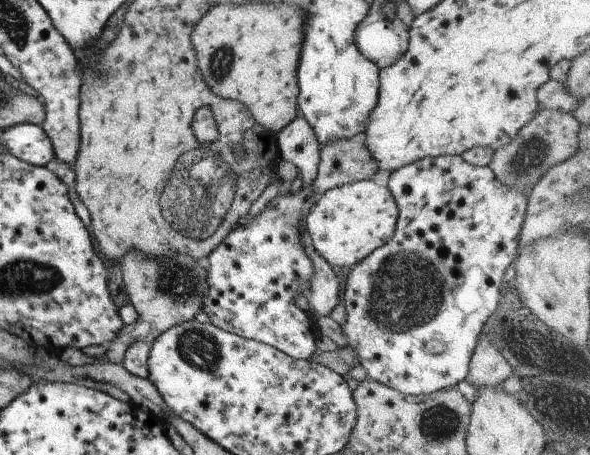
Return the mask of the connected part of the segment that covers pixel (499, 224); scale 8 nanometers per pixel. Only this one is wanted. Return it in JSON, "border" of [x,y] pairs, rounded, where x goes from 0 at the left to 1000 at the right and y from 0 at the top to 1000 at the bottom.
{"border":[[[781,343],[717,345],[681,363],[661,380],[656,413],[668,435],[673,455],[673,479],[664,521],[658,523],[644,543],[625,556],[614,574],[607,574],[586,604],[583,640],[580,640],[578,668],[586,686],[586,705],[576,714],[576,727],[586,745],[586,756],[610,793],[614,811],[619,811],[620,831],[647,846],[658,846],[686,870],[727,868],[746,855],[771,851],[776,837],[783,837],[793,820],[793,798],[800,785],[800,769],[807,758],[817,719],[824,701],[844,679],[846,657],[851,648],[858,615],[851,609],[858,587],[866,582],[873,567],[876,523],[881,519],[885,484],[890,475],[893,435],[888,420],[876,413],[864,415],[854,402],[847,402],[837,389],[827,365],[802,365],[790,358]]]}

